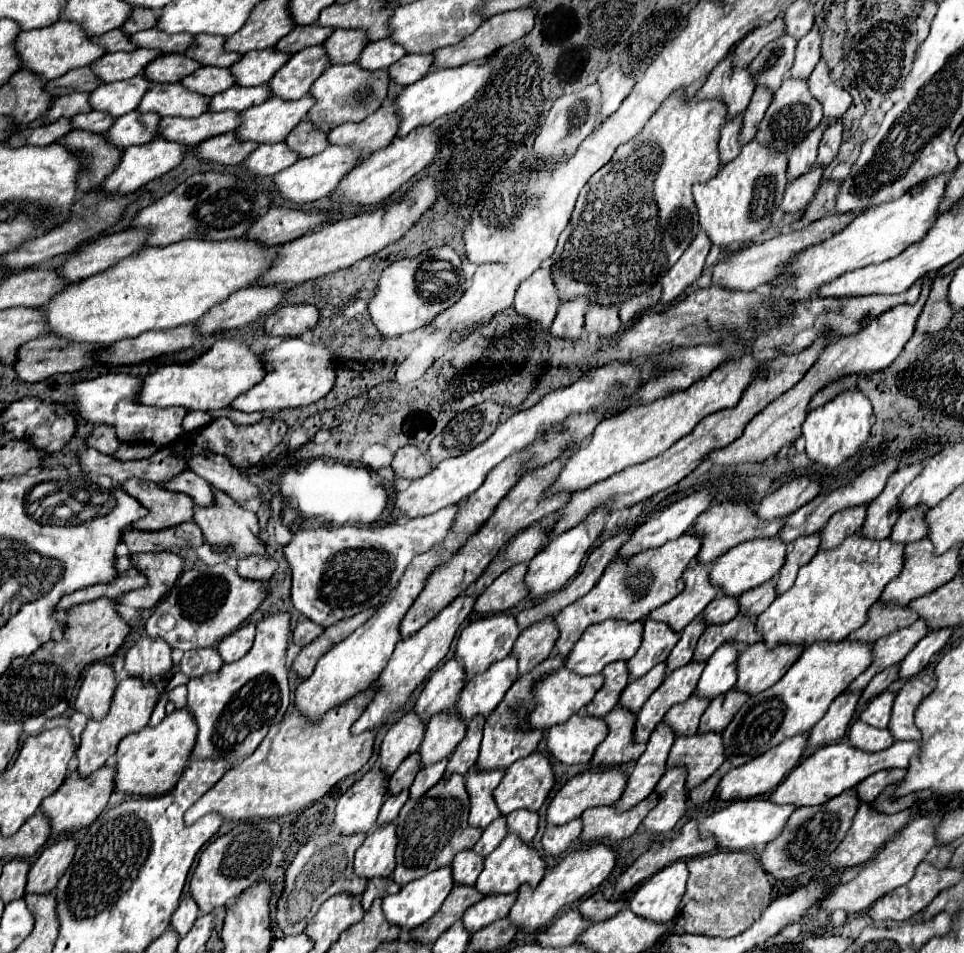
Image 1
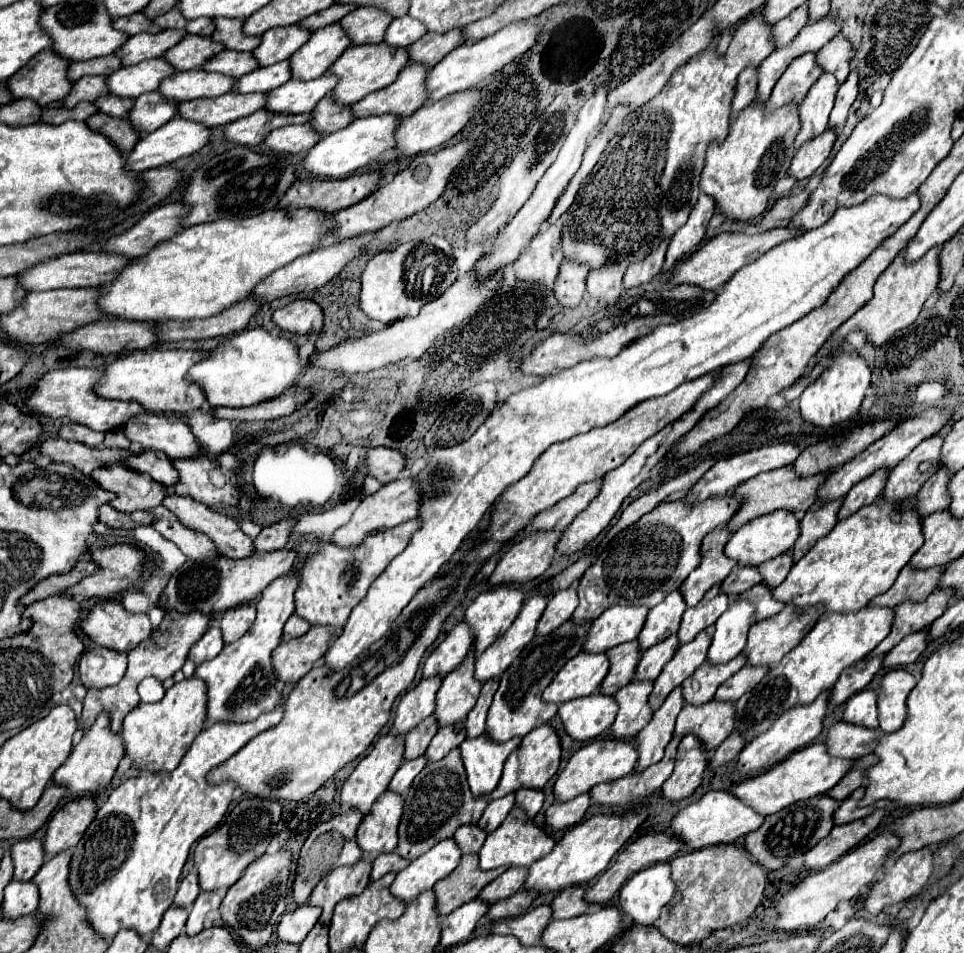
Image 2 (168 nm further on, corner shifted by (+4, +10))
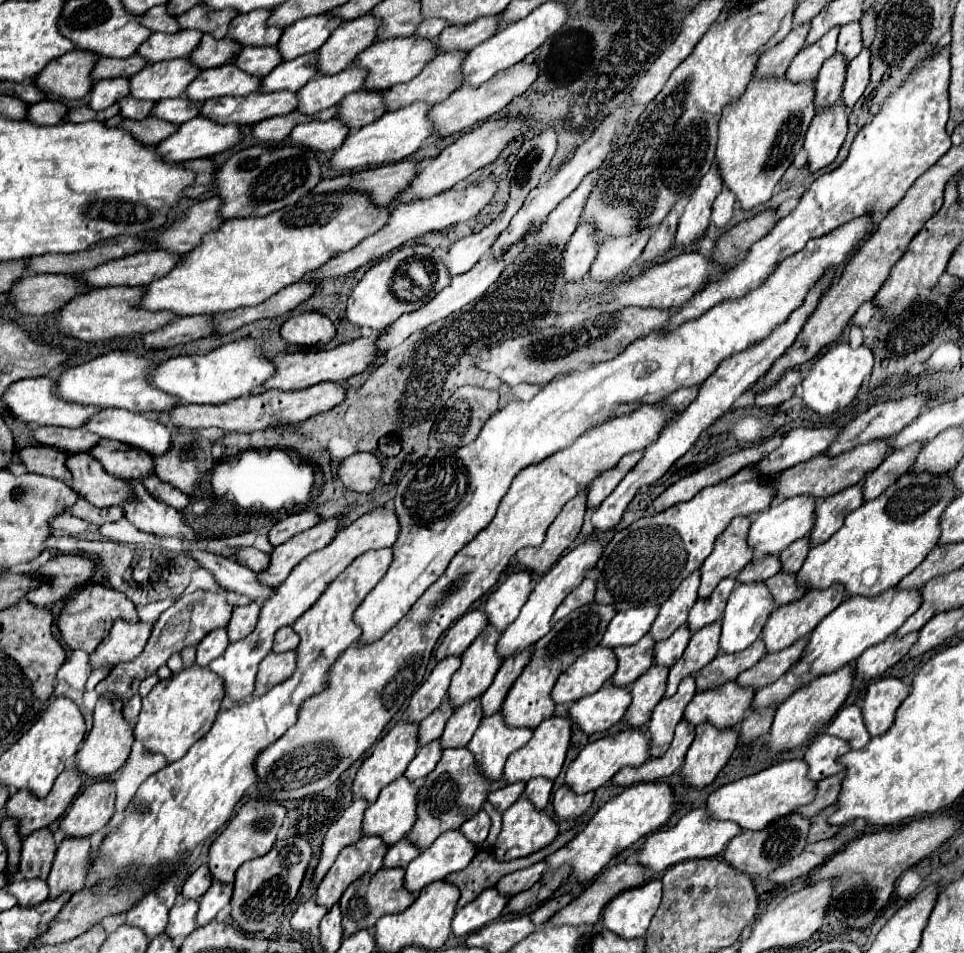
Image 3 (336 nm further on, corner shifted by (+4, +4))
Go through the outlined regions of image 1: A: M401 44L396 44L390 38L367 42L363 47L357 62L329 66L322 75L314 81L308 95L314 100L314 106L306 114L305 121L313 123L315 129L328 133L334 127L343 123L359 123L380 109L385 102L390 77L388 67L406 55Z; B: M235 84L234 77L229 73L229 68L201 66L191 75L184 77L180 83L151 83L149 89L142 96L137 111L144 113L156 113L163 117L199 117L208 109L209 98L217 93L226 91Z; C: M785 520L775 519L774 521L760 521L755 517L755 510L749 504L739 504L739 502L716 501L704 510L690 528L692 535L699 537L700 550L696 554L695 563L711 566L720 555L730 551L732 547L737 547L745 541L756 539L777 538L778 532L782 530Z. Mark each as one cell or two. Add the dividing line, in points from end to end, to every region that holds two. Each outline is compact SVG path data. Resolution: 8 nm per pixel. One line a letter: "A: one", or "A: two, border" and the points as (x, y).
A: two, border (356, 63), (367, 70), (378, 70), (380, 68), (386, 70)
B: two, border (179, 83), (194, 93), (209, 97)
C: one

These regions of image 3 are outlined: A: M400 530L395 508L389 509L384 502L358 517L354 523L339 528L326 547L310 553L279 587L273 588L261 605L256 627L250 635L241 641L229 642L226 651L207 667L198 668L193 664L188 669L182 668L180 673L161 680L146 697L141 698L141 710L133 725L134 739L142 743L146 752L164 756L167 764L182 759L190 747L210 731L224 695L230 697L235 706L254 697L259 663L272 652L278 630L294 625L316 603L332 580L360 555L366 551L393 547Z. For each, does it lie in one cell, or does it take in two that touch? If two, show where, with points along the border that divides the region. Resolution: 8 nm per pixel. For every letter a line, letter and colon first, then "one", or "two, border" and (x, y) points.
A: two, border (207, 666), (220, 678), (225, 694)

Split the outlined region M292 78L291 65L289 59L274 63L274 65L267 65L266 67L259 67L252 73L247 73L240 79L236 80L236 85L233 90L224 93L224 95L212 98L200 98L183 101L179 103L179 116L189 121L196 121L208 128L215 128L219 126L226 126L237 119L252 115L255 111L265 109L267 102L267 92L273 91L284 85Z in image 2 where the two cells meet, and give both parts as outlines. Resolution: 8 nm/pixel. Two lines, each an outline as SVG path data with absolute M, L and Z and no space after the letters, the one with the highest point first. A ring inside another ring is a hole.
M289 59L259 67L252 73L247 73L240 79L236 80L236 85L233 86L235 92L245 93L267 93L284 85L292 78L291 65Z
M230 90L224 95L179 103L179 116L213 129L265 109L266 102L267 93L242 94Z

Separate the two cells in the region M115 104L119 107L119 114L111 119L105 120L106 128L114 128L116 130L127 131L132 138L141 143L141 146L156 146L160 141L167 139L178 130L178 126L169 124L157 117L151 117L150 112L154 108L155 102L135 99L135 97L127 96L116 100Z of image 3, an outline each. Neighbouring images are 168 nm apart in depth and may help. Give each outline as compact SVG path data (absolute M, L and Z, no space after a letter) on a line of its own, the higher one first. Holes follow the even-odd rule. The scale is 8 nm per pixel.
M127 96L116 100L115 104L119 107L119 115L121 117L131 120L143 120L150 116L155 102Z
M119 114L105 120L106 128L127 131L132 138L141 143L141 146L156 146L160 141L167 139L178 130L178 126L169 124L157 117L146 117L143 120L131 120Z

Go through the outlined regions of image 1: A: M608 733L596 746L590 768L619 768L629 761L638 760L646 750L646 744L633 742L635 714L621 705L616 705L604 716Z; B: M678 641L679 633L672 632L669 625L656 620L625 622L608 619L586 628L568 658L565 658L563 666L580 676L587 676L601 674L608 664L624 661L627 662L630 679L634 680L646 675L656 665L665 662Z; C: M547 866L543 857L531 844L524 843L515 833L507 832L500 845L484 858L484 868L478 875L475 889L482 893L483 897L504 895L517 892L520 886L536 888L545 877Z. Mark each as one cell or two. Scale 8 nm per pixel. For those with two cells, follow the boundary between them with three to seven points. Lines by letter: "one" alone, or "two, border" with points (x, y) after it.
A: one
B: two, border (643, 622), (641, 642), (635, 653), (626, 661)
C: one

